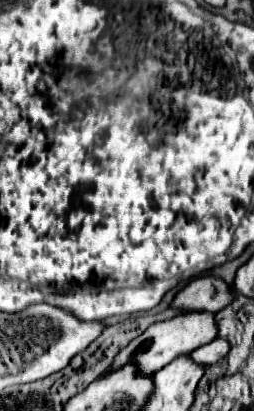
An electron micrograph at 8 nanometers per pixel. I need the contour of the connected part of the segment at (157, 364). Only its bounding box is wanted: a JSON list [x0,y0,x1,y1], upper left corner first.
[111,311,217,373]

